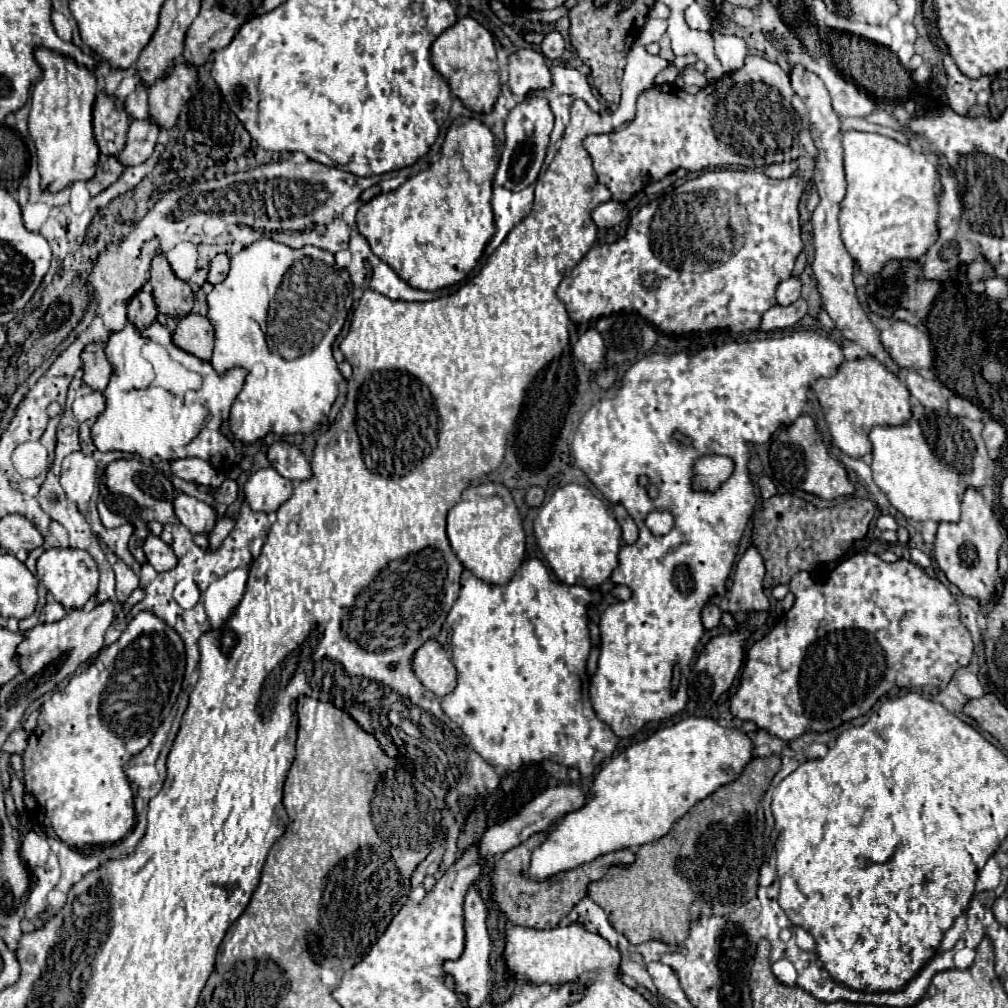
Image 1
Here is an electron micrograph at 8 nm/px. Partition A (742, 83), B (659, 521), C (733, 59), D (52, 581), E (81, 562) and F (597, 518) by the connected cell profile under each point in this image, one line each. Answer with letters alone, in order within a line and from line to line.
A
B
C
D E
F

